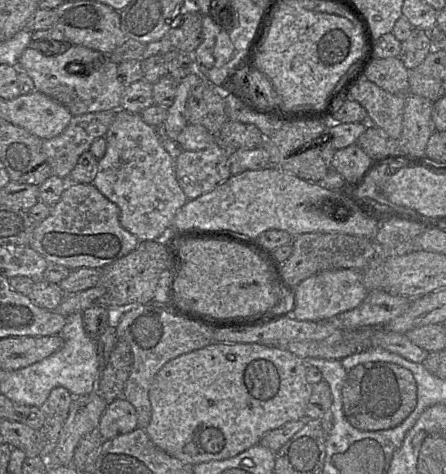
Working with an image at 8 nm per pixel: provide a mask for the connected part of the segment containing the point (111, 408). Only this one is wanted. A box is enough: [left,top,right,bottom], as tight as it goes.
[98,396,137,440]

